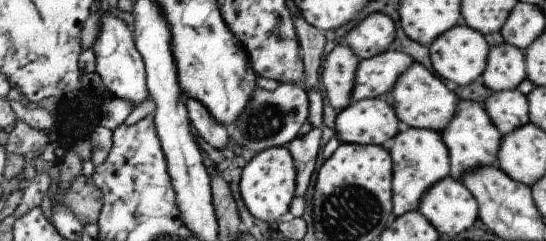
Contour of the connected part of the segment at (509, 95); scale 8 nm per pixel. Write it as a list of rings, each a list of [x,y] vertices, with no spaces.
[[[516,88],[491,92],[484,100],[484,111],[501,136],[529,122],[527,99]]]

